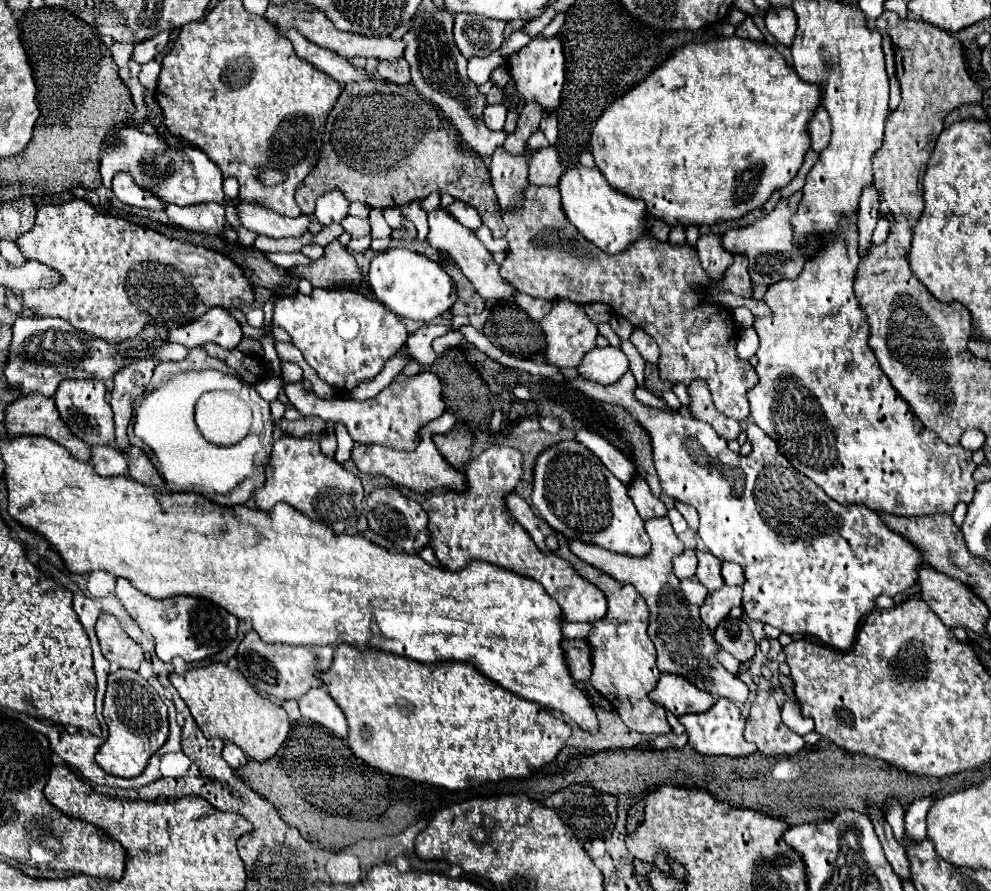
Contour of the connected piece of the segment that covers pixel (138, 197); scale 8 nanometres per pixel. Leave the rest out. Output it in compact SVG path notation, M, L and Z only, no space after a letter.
M115 173L113 193L117 195L119 201L133 205L133 207L143 207L143 209L153 209L153 211L159 211L165 207L165 203L157 195L135 185L135 181L129 173Z

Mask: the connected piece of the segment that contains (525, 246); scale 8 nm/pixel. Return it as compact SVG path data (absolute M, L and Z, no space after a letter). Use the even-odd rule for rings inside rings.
M529 185L529 189L525 191L525 201L519 209L505 213L503 221L507 225L507 243L509 243L509 251L505 261L499 267L501 277L505 277L515 289L531 295L531 297L539 297L539 299L547 299L547 301L557 301L557 299L569 299L573 303L605 303L613 309L615 315L625 317L627 321L631 321L635 327L643 327L659 345L659 375L663 381L669 381L671 385L675 383L685 383L689 385L695 379L703 379L707 381L711 395L713 395L713 403L715 407L739 421L741 425L747 423L751 409L749 409L749 399L747 393L759 383L757 379L757 371L755 367L737 357L737 335L739 329L735 325L735 319L731 315L731 309L709 301L713 291L721 291L721 293L733 293L739 297L751 297L753 295L753 281L747 273L747 257L745 255L733 255L733 263L727 267L727 271L723 273L723 277L719 281L711 279L697 257L697 249L691 247L689 243L683 245L671 245L669 241L655 241L655 237L645 235L645 239L641 239L641 243L635 243L635 247L629 247L629 251L621 253L621 255L609 255L605 251L601 251L599 247L595 247L593 243L589 243L567 219L565 211L561 211L561 193L557 187L533 187Z

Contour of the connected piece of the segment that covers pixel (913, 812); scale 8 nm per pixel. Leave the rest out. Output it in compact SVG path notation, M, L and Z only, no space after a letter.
M917 799L907 807L905 813L905 839L923 841L927 837L927 813L935 805L935 799Z

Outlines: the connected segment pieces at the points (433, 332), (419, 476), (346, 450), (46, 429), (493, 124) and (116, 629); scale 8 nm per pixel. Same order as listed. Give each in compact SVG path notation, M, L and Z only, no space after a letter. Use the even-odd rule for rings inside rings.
M434 324L421 328L407 339L407 346L411 356L422 366L429 367L437 359L437 354L432 352L431 342L433 339L442 336L452 327Z
M443 413L439 419L429 423L425 431L421 431L421 445L417 451L397 451L397 449L385 449L381 445L361 445L353 451L353 461L363 473L371 475L385 475L391 483L399 487L407 487L415 493L431 493L437 489L451 489L455 493L465 493L467 489L467 477L463 471L457 471L449 463L445 463L443 455L437 451L437 447L431 441L431 435L437 431L447 431L455 425L455 415Z
M337 423L337 425L335 425L335 431L337 431L337 453L335 453L335 459L337 459L339 463L343 463L343 461L347 461L347 459L351 457L351 451L353 451L355 443L353 443L353 439L349 437L347 427L345 427L343 423Z
M29 393L29 395L13 401L5 409L5 429L11 439L21 437L21 435L43 435L43 437L59 443L61 447L65 447L75 459L79 459L79 461L89 459L89 447L85 443L81 443L81 439L77 439L75 435L69 435L69 429L65 427L65 423L61 423L61 417L57 415L53 399L45 397L41 393Z
M487 105L485 111L483 111L483 123L489 129L503 129L505 115L507 115L507 107L505 105Z
M101 613L95 623L95 631L101 651L113 667L125 667L133 671L139 669L139 663L143 659L143 649L123 631L115 615Z

